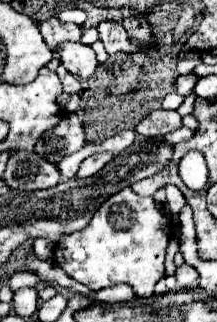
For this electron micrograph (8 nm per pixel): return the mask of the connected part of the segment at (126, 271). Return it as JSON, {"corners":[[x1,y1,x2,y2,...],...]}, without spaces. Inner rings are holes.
{"corners":[[126,187,104,201,86,229,62,237,54,249,54,259,72,279,94,291,116,283,128,283,138,297,150,297,154,285,164,277,170,237,172,221,156,207,156,201,152,197,140,197]]}

